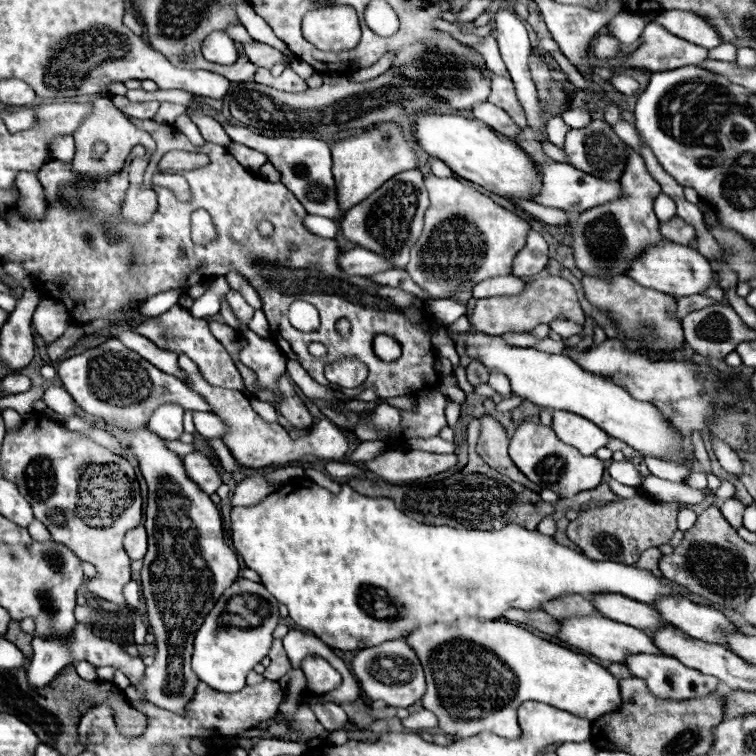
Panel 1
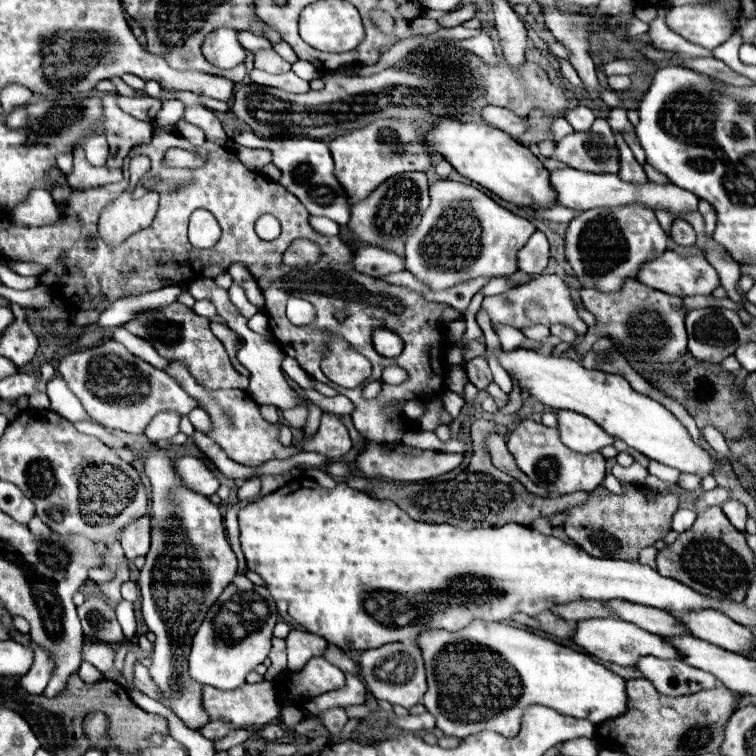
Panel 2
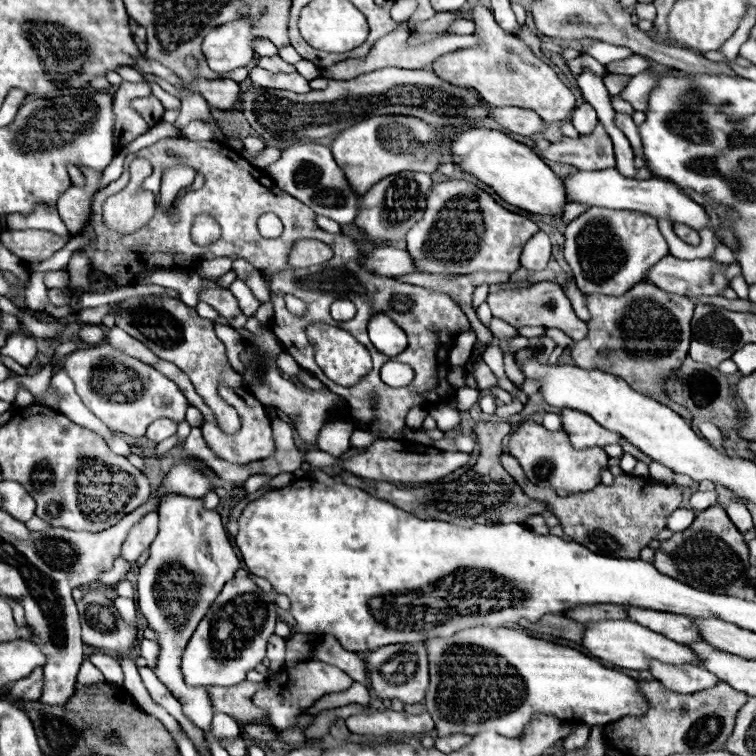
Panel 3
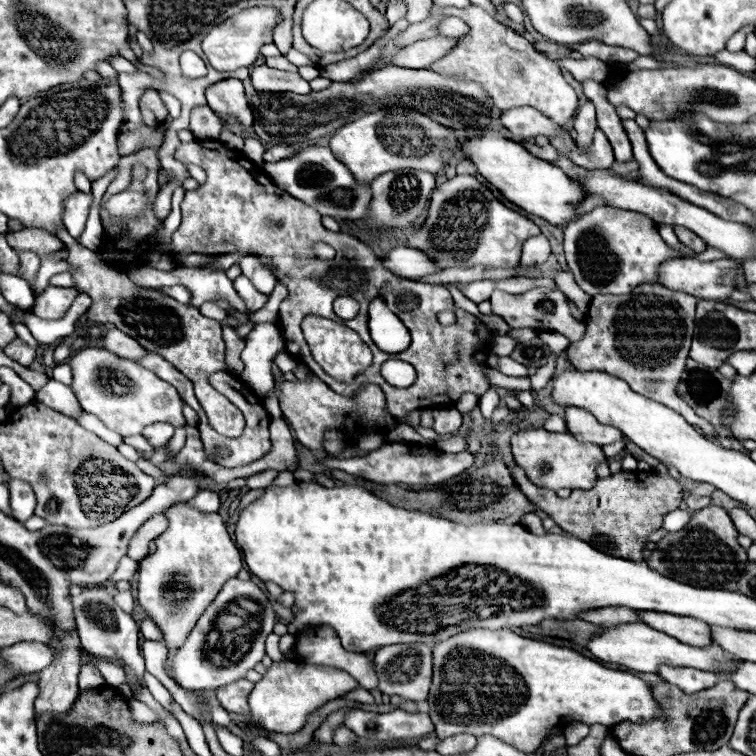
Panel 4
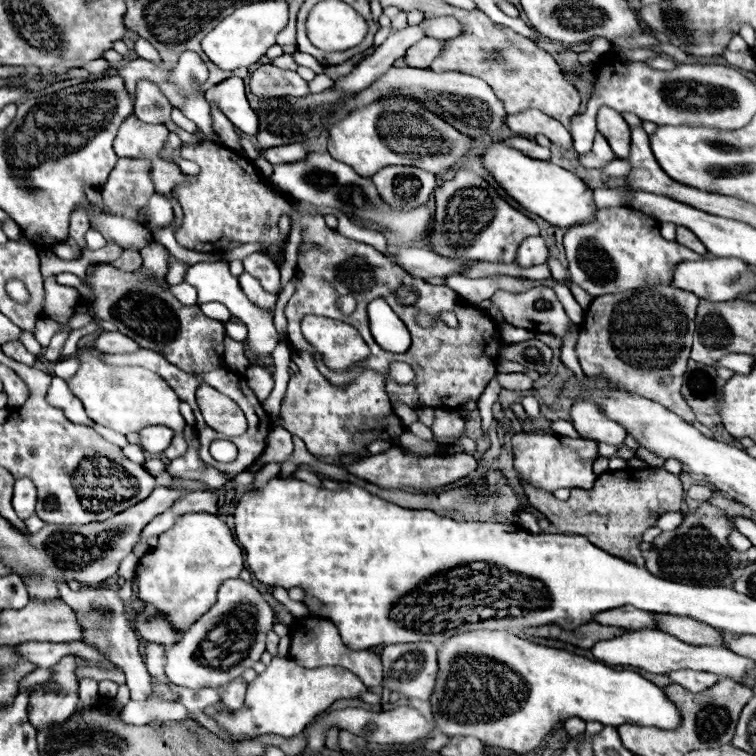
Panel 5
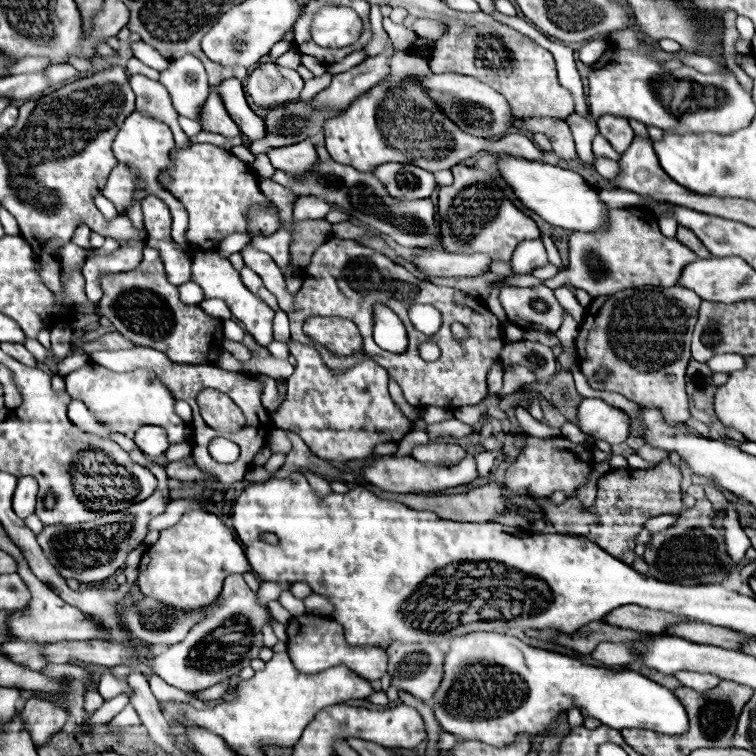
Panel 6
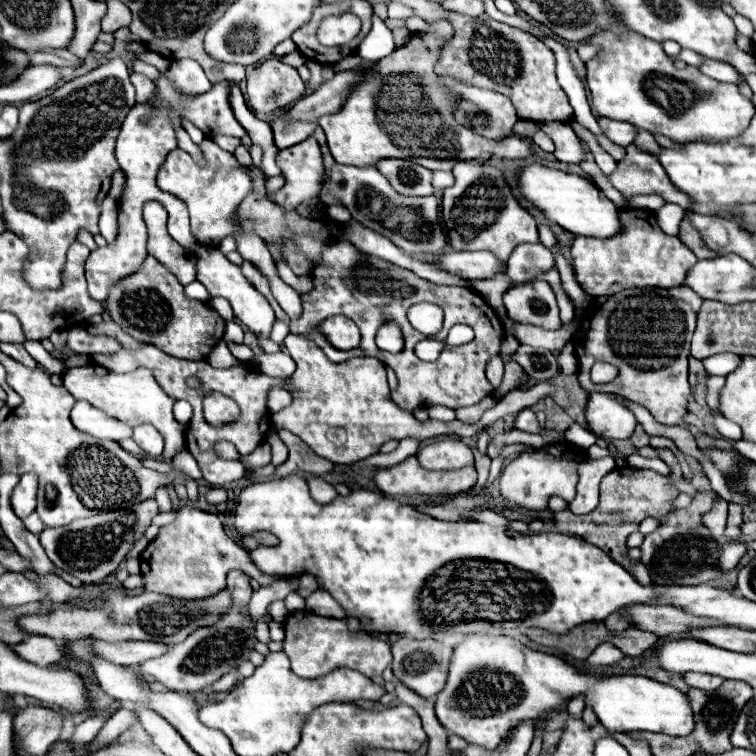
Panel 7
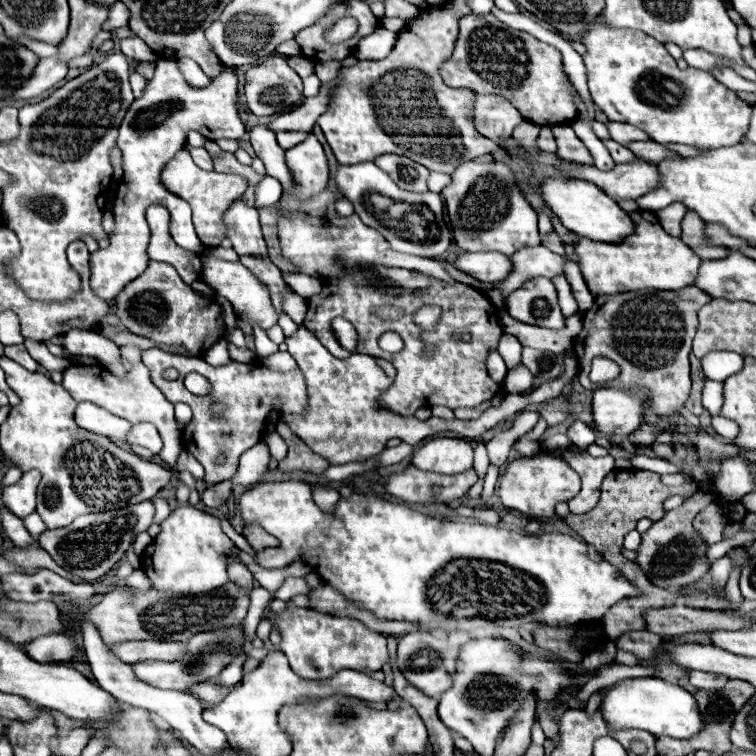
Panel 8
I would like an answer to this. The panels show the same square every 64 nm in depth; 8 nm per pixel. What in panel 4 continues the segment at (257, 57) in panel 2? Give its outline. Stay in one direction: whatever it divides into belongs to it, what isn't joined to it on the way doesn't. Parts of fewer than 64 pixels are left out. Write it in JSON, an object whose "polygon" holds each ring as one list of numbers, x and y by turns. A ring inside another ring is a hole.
{"polygon":[[276,56,276,58,266,58,266,64,272,66,272,68,280,68,280,70,292,70,292,72,298,72,298,68,288,62,286,56]]}

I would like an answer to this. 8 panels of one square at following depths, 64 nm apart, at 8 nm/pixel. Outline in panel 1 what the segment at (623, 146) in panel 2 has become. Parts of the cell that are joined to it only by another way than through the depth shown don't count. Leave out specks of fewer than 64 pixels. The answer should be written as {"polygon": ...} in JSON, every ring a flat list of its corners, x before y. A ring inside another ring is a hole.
{"polygon":[[628,152,626,168,620,180,624,186,624,198,618,198,612,204,596,206,592,210,584,210,572,224,572,240,570,240,572,256,576,268,586,276,598,276,598,278,622,276,630,268,630,264,638,260,640,254,644,254,644,250,648,250,650,246,658,246,664,240,658,226,660,222,652,210,660,186,646,172,644,160,636,152]]}

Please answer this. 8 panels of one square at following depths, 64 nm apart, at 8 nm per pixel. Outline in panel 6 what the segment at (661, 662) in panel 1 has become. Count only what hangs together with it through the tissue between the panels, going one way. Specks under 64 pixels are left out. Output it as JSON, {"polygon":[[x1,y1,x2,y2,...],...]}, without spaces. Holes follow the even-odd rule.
{"polygon":[[680,672,680,674,674,674,684,686,696,690,696,692,706,692,706,690,712,690,714,686,720,684,720,678,712,676,712,674,696,674,696,672]]}

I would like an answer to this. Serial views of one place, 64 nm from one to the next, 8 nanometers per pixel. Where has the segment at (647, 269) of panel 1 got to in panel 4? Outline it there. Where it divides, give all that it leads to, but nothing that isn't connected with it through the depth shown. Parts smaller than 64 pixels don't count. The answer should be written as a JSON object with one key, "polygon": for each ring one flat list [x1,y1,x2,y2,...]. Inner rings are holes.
{"polygon":[[676,258,668,260,660,266,660,284,670,290,688,292,696,298,706,300,726,300,736,290,736,274,738,274,740,262,736,260,712,260,712,262,700,262,696,258]]}

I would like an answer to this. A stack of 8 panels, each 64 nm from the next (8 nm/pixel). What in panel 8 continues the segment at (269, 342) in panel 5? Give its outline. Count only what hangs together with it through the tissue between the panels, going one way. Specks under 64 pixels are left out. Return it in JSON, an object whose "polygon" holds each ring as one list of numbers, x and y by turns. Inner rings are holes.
{"polygon":[[212,260,202,266,202,276,204,280,214,288,216,296,224,296,226,300,232,302,232,306,242,312,250,324,258,324,260,328,268,330,278,324,280,314,276,312,268,288,242,264,242,262,224,262,224,260]]}

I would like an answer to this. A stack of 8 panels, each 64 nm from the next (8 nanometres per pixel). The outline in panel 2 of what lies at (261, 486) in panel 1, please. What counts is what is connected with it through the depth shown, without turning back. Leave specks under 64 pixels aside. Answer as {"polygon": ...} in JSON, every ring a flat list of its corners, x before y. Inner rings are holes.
{"polygon":[[250,478,246,480,240,488,238,488,238,500,248,500,248,498,254,498,256,494,260,492,260,478]]}

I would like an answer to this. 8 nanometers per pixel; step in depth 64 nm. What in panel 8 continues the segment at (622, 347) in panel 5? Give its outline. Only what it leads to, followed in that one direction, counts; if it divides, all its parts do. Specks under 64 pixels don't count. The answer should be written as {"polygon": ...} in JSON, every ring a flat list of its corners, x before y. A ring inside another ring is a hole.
{"polygon":[[686,286,682,290,634,290,634,292,624,292,624,294,614,294,614,296,600,296,594,300,594,306,584,312,584,330,580,332,580,338,574,342,574,352,580,362,580,374,578,380,584,388,588,390,598,390,598,388,612,388,612,386,648,386,650,390,650,400,648,404,652,406,652,412,658,414,660,418,668,420,678,412,678,408,684,406,684,402,690,396,690,362,688,354,692,350,692,340,698,330,698,316,696,310,710,302,712,296,708,296,704,290,698,290,696,286],[594,356,606,356,620,366,620,376,610,380,610,382,590,382,588,372,590,372,590,362]]}

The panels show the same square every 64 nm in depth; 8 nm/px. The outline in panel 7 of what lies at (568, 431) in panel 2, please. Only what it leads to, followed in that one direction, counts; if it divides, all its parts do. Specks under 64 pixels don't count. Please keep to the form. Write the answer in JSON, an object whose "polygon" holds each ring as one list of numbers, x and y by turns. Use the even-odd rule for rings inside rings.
{"polygon":[[592,392,586,406,588,428,606,440,630,438,636,428,634,412,608,392]]}

